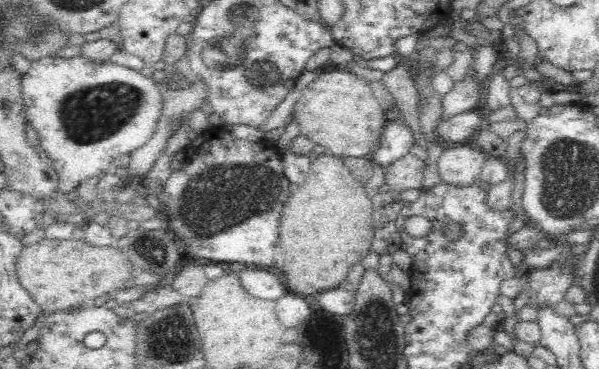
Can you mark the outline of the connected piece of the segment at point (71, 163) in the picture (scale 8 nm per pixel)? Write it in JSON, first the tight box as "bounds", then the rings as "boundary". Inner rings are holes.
{"bounds":[21,55,165,193],"boundary":[[[55,55],[42,57],[38,60],[33,60],[30,68],[23,74],[21,81],[21,93],[23,96],[23,107],[25,108],[25,117],[35,126],[35,130],[39,134],[39,145],[46,151],[48,157],[53,161],[53,168],[58,175],[58,191],[71,193],[89,179],[97,177],[99,174],[104,174],[111,168],[111,162],[118,156],[129,154],[135,149],[139,149],[141,145],[145,145],[149,141],[150,135],[155,131],[158,119],[161,115],[162,92],[165,85],[160,85],[149,76],[143,76],[140,71],[129,69],[123,65],[117,65],[111,60],[107,61],[91,61],[81,55],[71,58],[61,58]]]}

